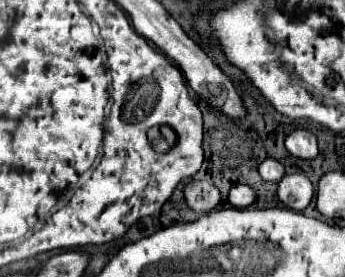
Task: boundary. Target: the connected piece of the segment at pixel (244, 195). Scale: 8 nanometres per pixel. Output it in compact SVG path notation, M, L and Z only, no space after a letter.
M239 184L239 186L233 186L233 188L231 188L227 200L231 202L231 206L243 210L243 208L249 208L251 204L255 204L257 196L255 196L255 190L253 190L253 188L249 188L249 186L245 186L245 184Z

